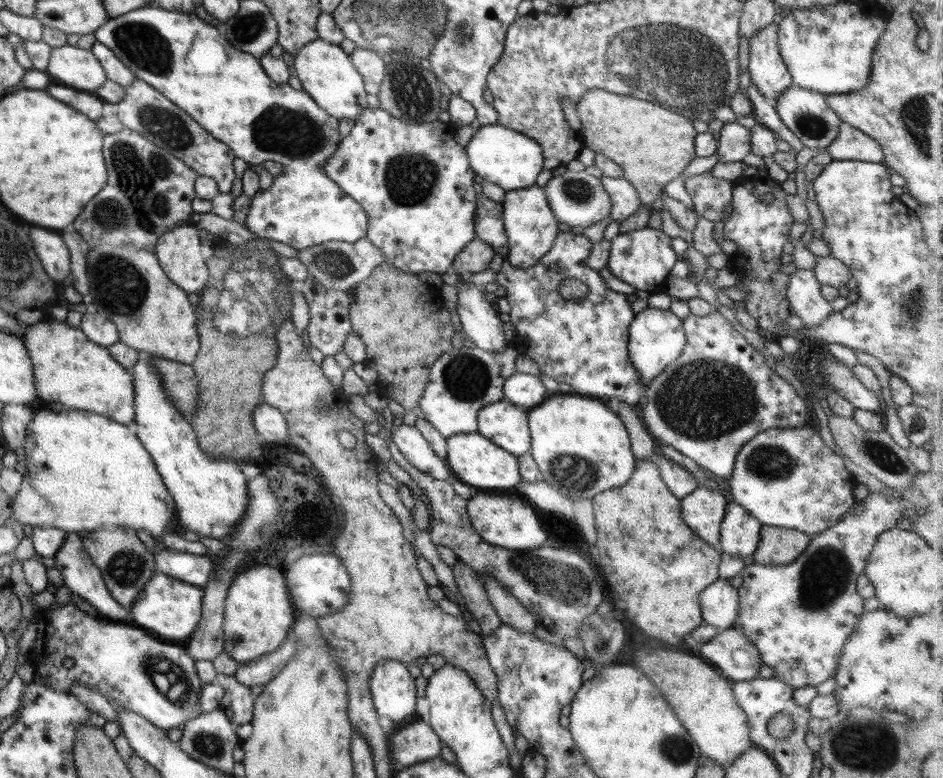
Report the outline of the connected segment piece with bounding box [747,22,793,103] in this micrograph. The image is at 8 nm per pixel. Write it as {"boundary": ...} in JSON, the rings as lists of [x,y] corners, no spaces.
{"boundary":[[[767,23],[767,26],[757,30],[749,42],[749,64],[747,70],[751,84],[755,85],[763,94],[777,102],[777,96],[789,85],[793,84],[791,76],[787,73],[783,60],[779,55],[777,45],[778,25]]]}

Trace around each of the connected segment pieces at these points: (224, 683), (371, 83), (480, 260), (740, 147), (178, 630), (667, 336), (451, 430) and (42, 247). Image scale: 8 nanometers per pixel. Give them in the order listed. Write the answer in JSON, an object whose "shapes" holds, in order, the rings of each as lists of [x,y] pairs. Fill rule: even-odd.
{"shapes":[[[[219,673],[214,682],[224,690],[223,697],[217,708],[221,709],[232,726],[249,723],[252,719],[252,702],[249,687],[236,682],[234,675]]],[[[356,47],[349,55],[349,59],[361,76],[366,93],[376,96],[383,80],[385,62],[377,53]]],[[[473,238],[455,255],[450,270],[457,275],[485,271],[493,255],[493,249],[488,244]]],[[[727,122],[719,131],[717,162],[739,162],[750,152],[749,129],[737,122]]],[[[154,573],[128,608],[130,623],[137,624],[139,629],[155,638],[161,636],[165,640],[183,640],[184,643],[199,622],[202,595],[203,590],[197,586]]],[[[655,308],[646,309],[634,315],[627,329],[627,356],[637,373],[642,386],[646,386],[663,372],[663,369],[671,364],[681,354],[685,342],[684,330],[682,329],[682,320],[676,318],[670,310],[656,310]]],[[[512,345],[490,353],[477,347],[452,348],[431,366],[418,408],[433,428],[443,437],[477,433],[477,413],[487,404],[503,400],[503,381],[515,373],[517,352]]],[[[31,228],[31,240],[35,242],[36,254],[42,260],[43,270],[58,283],[70,274],[70,254],[57,234],[41,228]]]]}

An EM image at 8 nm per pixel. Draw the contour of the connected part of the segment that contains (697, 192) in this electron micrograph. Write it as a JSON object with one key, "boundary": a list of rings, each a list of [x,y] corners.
{"boundary":[[[710,172],[689,176],[683,180],[683,187],[693,204],[693,212],[709,222],[723,218],[723,208],[732,197],[731,181],[713,178]]]}

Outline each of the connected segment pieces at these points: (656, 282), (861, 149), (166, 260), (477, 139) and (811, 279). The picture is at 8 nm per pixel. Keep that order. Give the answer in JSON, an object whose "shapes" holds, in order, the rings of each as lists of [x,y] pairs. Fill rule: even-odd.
{"shapes":[[[[646,226],[627,233],[618,233],[610,240],[607,268],[610,273],[635,290],[644,290],[650,294],[663,293],[665,281],[678,254],[671,248],[670,238],[661,230]]],[[[840,121],[838,133],[826,146],[831,160],[841,161],[858,159],[861,162],[881,163],[883,160],[880,146],[866,134]]],[[[180,224],[155,243],[152,252],[165,276],[186,293],[199,294],[208,279],[208,268],[199,251],[198,230],[189,224]]],[[[497,123],[481,125],[464,146],[464,151],[471,171],[482,181],[496,184],[505,192],[535,185],[537,175],[543,168],[542,152],[534,140]]],[[[811,269],[789,274],[785,298],[803,328],[819,327],[825,318],[834,316],[829,302],[821,296],[820,285]]]]}

